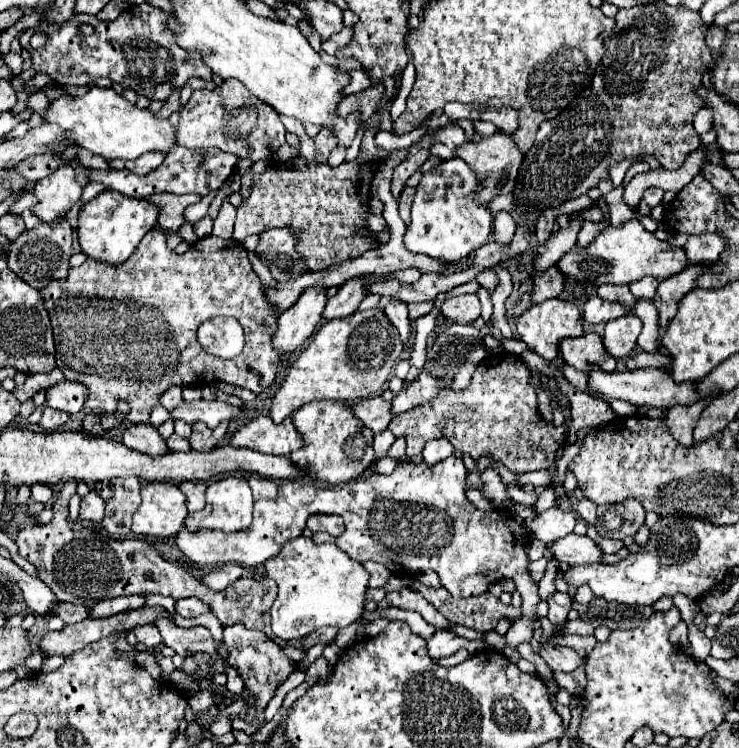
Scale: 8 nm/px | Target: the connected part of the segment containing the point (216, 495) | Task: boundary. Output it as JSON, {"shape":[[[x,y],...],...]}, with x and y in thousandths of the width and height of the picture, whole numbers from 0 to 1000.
{"shape":[[[309,636],[300,642],[290,642],[284,644],[284,650],[279,652],[279,676],[273,684],[257,687],[249,698],[249,703],[254,703],[257,709],[300,709],[300,711],[322,711],[338,703],[341,698],[341,655],[336,650],[333,639],[322,639],[322,636]]]}

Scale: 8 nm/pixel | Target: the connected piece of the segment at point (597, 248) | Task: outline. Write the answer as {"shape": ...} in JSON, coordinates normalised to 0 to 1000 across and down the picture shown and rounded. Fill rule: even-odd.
{"shape":[[[855,291],[839,305],[820,305],[809,318],[804,318],[793,332],[774,332],[755,350],[755,358],[763,369],[777,372],[788,380],[855,380],[869,374],[871,369],[882,369],[888,374],[901,374],[917,364],[923,364],[931,353],[926,345],[926,332],[915,332],[901,321],[890,321],[882,310],[877,310],[866,294]]]}

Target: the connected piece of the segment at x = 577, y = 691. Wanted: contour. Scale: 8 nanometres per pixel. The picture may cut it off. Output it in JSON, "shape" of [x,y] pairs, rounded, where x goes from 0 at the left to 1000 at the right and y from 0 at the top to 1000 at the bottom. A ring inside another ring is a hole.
{"shape":[[[792,886],[770,901],[763,898],[748,900],[758,920],[767,922],[775,930],[788,930],[794,914]]]}

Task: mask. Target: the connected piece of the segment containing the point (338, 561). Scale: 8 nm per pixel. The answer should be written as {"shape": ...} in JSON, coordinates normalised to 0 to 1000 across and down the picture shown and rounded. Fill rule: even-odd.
{"shape":[[[403,717],[401,722],[392,722],[390,727],[384,727],[376,743],[371,743],[368,749],[360,749],[357,759],[360,759],[360,770],[376,781],[376,797],[368,807],[365,821],[368,821],[368,845],[382,856],[411,853],[433,837],[465,840],[482,832],[493,818],[493,802],[495,802],[493,794],[495,794],[501,770],[484,751],[479,751],[455,727],[425,727],[422,719]]]}

